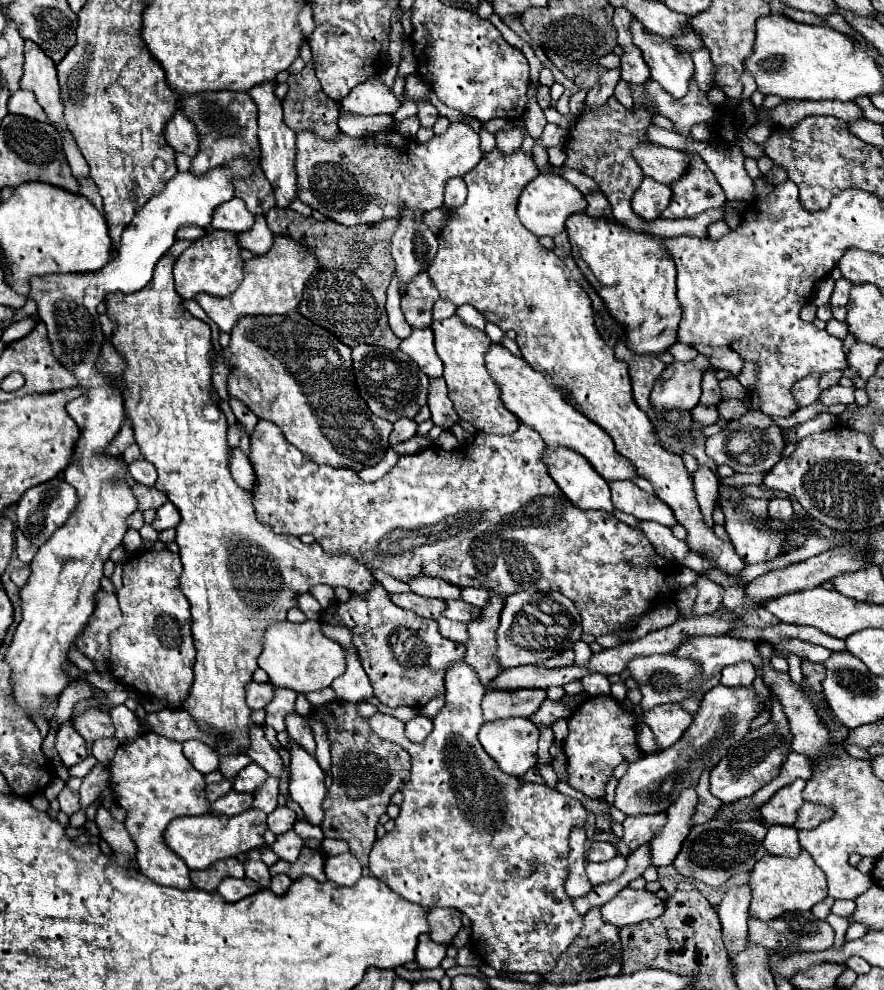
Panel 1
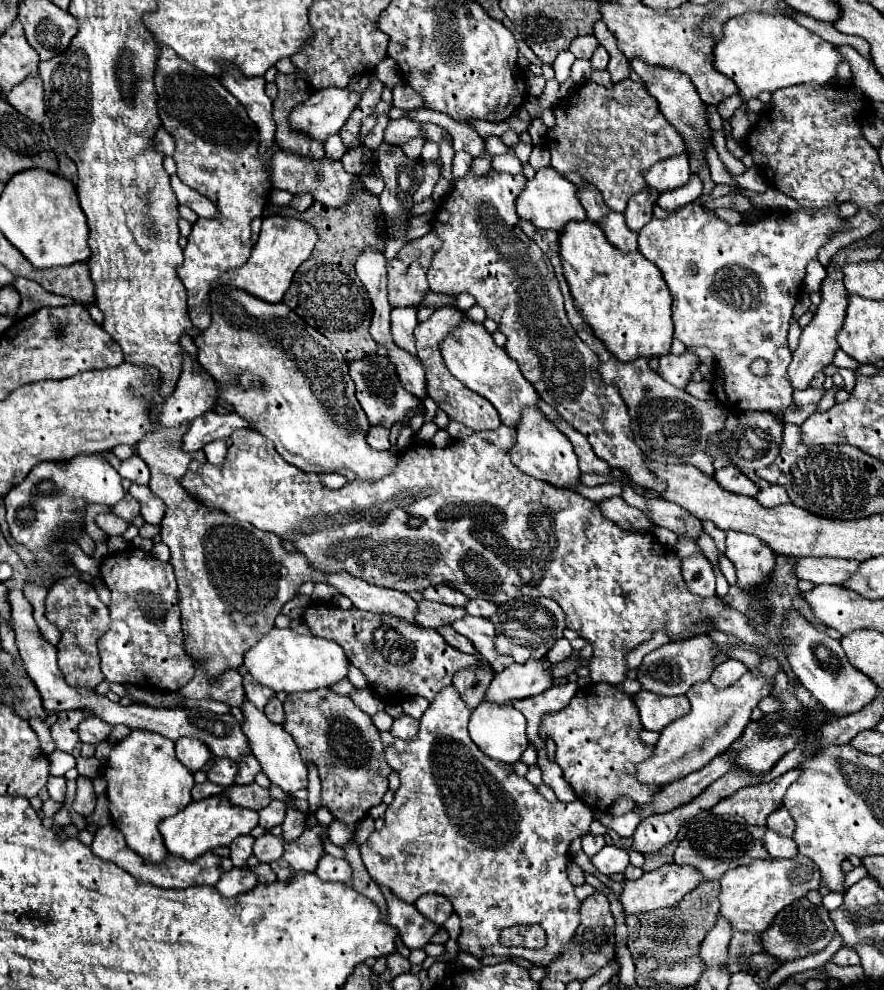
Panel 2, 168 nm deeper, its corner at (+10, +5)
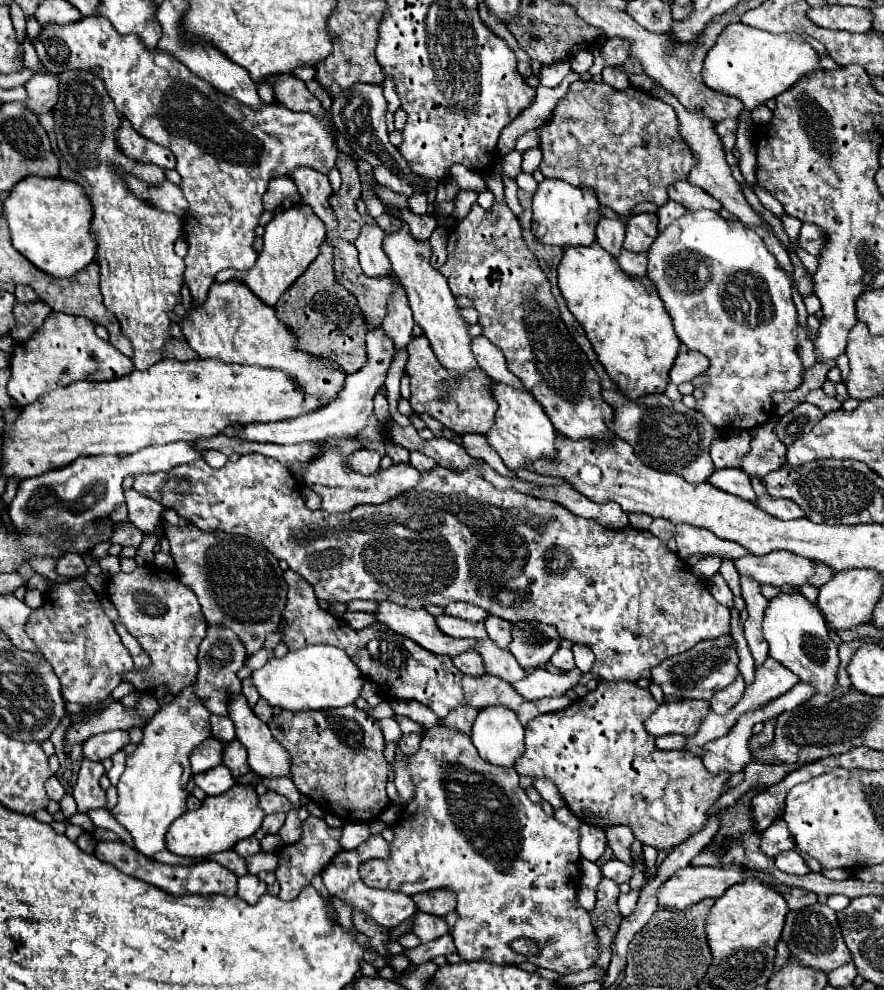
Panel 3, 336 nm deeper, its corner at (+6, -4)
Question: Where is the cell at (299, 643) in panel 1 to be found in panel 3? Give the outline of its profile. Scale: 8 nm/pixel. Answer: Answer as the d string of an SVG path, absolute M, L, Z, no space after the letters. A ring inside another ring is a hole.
M319 644L301 650L289 650L283 658L269 658L263 668L251 674L251 680L261 698L265 698L273 708L301 712L353 704L359 698L365 678L341 648Z

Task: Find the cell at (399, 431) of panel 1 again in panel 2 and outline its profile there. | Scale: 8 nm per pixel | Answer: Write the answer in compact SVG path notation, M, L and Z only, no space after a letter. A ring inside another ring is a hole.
M371 427L369 433L367 433L367 443L371 447L375 447L377 451L385 451L391 447L389 443L389 433L385 427Z

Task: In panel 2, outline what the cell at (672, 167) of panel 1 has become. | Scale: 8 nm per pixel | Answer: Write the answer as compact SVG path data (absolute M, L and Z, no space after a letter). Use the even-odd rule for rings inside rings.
M677 155L673 159L659 161L651 167L651 171L645 173L645 181L649 187L653 187L657 193L671 191L675 187L681 187L683 183L689 181L689 161L687 155Z

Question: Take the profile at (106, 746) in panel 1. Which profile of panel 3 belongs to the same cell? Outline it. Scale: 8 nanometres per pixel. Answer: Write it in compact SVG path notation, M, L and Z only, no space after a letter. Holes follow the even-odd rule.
M83 758L81 770L73 788L73 798L77 802L79 812L89 812L95 808L105 808L106 792L99 784L99 778L105 774L101 762L91 762Z

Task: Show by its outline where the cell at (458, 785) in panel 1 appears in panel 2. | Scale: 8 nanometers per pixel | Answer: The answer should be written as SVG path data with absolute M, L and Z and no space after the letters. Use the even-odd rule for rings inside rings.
M449 685L423 713L415 739L401 741L389 733L381 733L385 759L399 773L401 785L385 811L383 829L373 831L359 847L361 859L377 885L391 889L407 903L415 903L425 893L445 895L461 919L461 935L457 937L461 951L477 959L487 955L523 957L533 965L547 967L565 951L565 945L579 927L581 901L575 897L575 887L567 879L567 863L571 861L571 843L589 831L593 813L579 799L573 803L549 803L525 777L517 777L511 765L493 761L481 753L467 733L469 715L469 707L455 687ZM533 923L539 923L547 933L547 945L543 949L505 947L499 943L501 929Z

